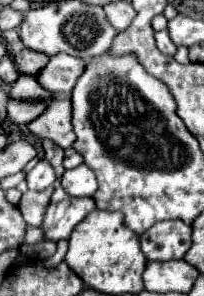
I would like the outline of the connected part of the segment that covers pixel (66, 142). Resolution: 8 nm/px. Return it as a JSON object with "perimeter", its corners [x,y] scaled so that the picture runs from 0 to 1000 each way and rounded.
{"perimeter":[[[270,331],[201,392],[132,419],[132,432],[201,473],[250,473],[309,507],[348,500],[368,480],[368,446],[348,432],[348,338]]]}

